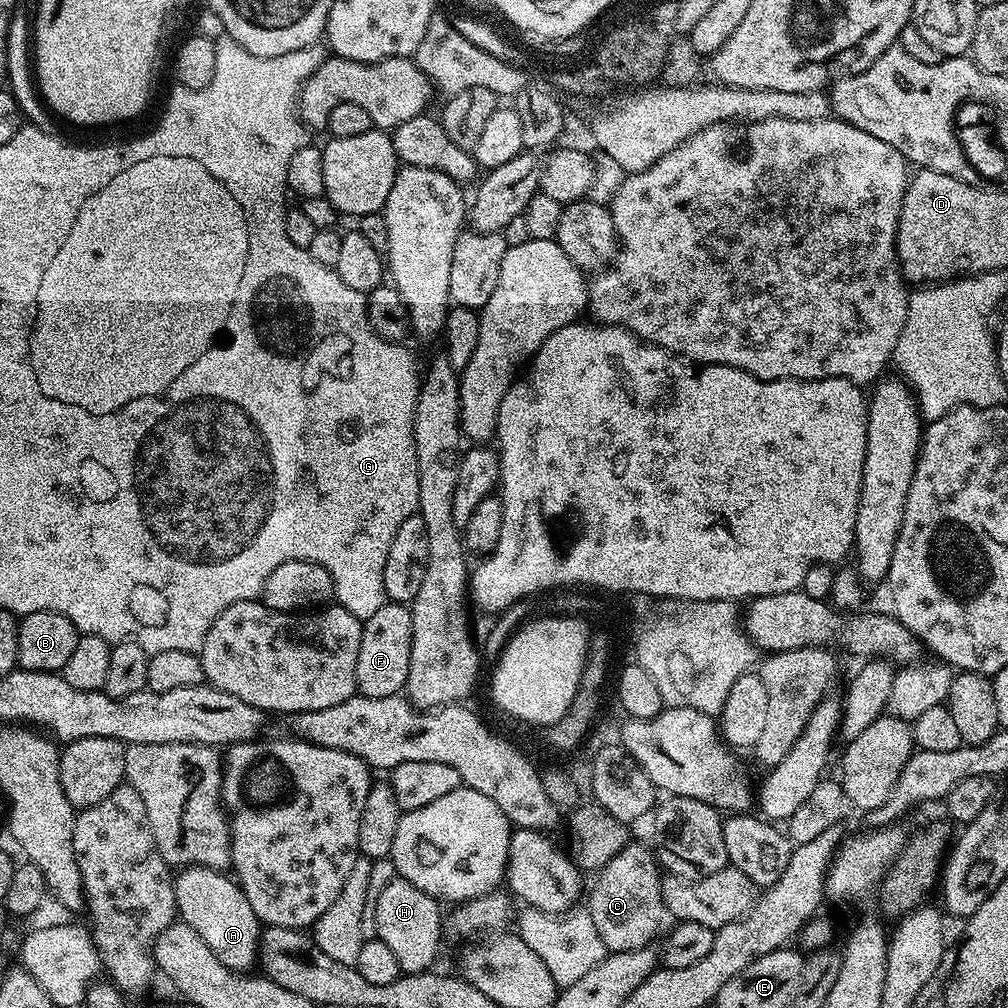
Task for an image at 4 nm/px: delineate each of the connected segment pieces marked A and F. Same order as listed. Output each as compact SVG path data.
M182 868L175 873L176 911L179 919L197 932L198 938L214 950L214 958L232 972L248 974L257 967L260 950L260 919L250 910L246 894L231 875L214 868Z
M385 602L381 608L374 610L368 620L363 621L362 642L358 646L358 666L356 667L356 691L359 695L369 696L370 698L386 698L405 691L408 682L408 670L410 668L410 646L412 645L412 609L409 605L398 604L395 602Z

